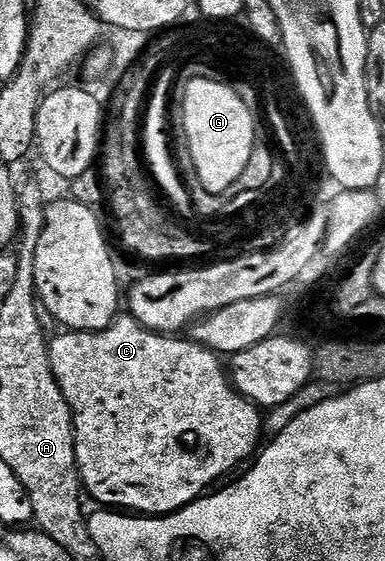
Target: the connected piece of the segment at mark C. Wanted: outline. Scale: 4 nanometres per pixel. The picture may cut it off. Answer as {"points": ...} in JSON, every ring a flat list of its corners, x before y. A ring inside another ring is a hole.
{"points":[[130,314,120,315,108,328,100,332,67,330,62,334,64,336,57,337,55,341,52,339,49,344,52,372,71,408,74,420,76,466,82,487,88,497,91,495,93,499,103,503,100,505,111,510,126,510,131,514,165,516,168,512,177,512,185,505,199,499,212,487,210,484,214,480,221,479,226,472,233,471,238,464,246,465,256,455,260,447,260,409,241,393,236,392,228,369,224,362,222,364,219,361,222,359,212,349,206,348,203,344,196,344,191,338,179,340,183,338,153,332,140,325]]}

